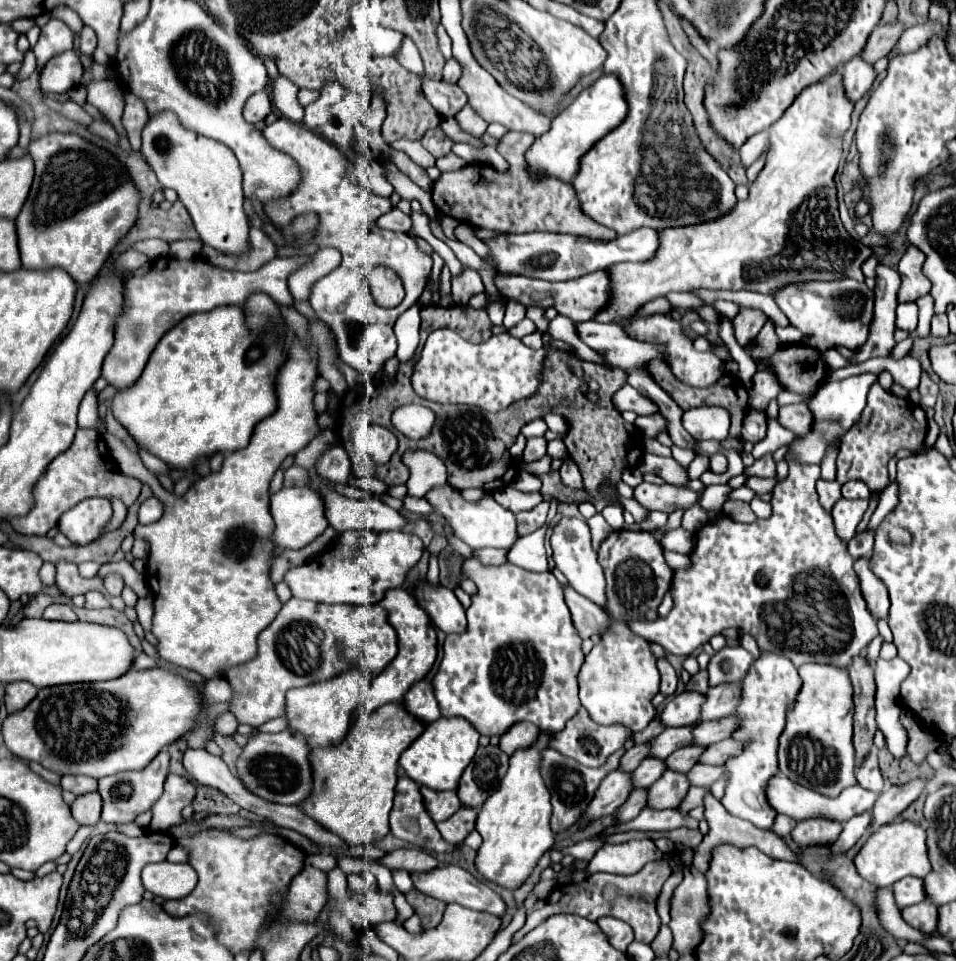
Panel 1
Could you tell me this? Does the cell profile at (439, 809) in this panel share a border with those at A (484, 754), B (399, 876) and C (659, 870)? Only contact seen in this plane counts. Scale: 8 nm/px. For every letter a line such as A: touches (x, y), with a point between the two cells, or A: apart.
A: touches (458, 797)
B: apart
C: apart

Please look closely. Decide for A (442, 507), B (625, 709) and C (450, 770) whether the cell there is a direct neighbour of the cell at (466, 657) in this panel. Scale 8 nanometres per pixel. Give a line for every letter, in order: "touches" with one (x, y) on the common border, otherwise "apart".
A: touches (463, 541)
B: touches (577, 682)
C: touches (466, 719)

